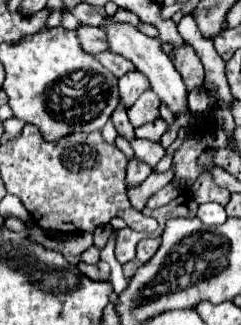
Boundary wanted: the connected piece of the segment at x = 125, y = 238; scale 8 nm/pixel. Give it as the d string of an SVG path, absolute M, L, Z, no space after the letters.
M122 228L118 230L118 240L116 240L116 260L120 264L126 264L130 260L134 260L136 256L136 244L146 238L150 234L142 234L142 232L136 232L136 230L130 230L130 228Z

